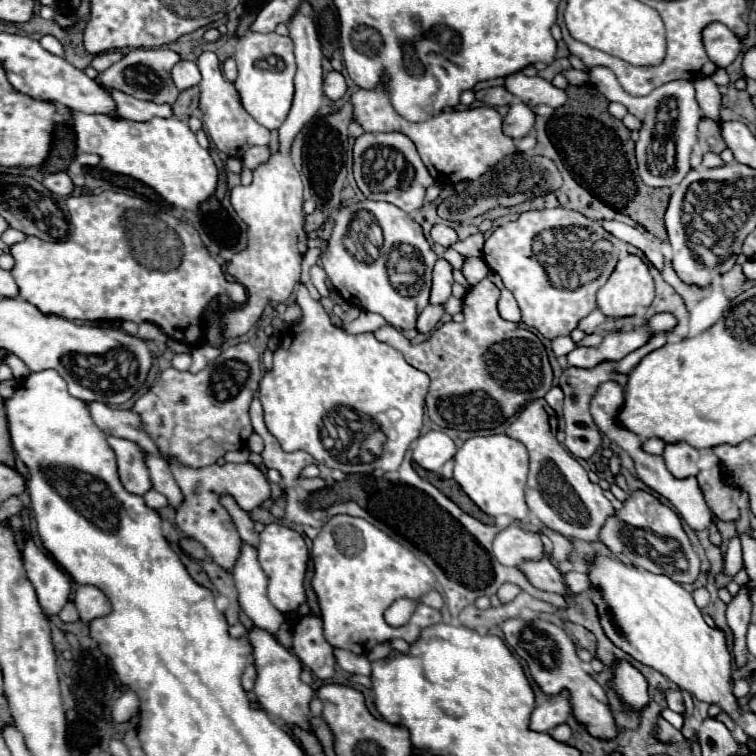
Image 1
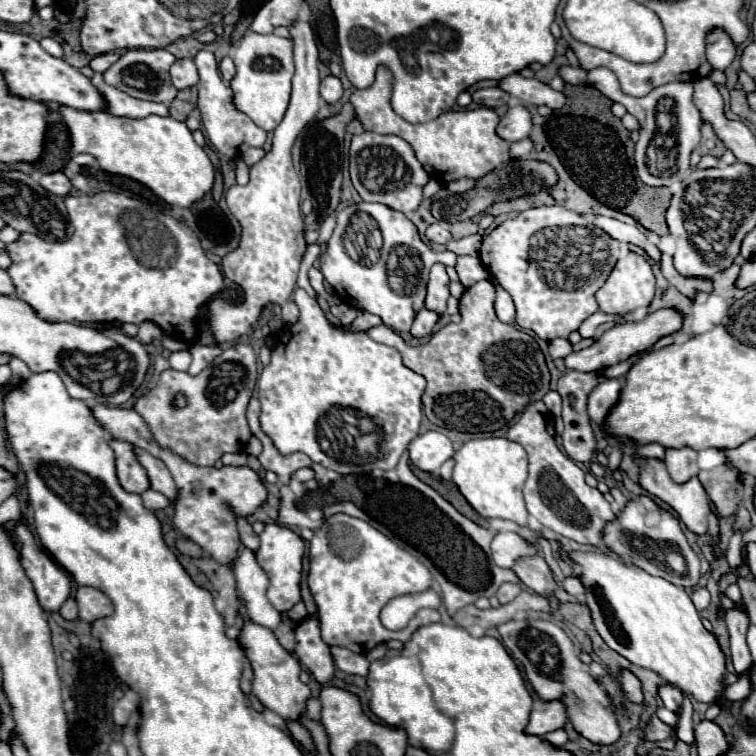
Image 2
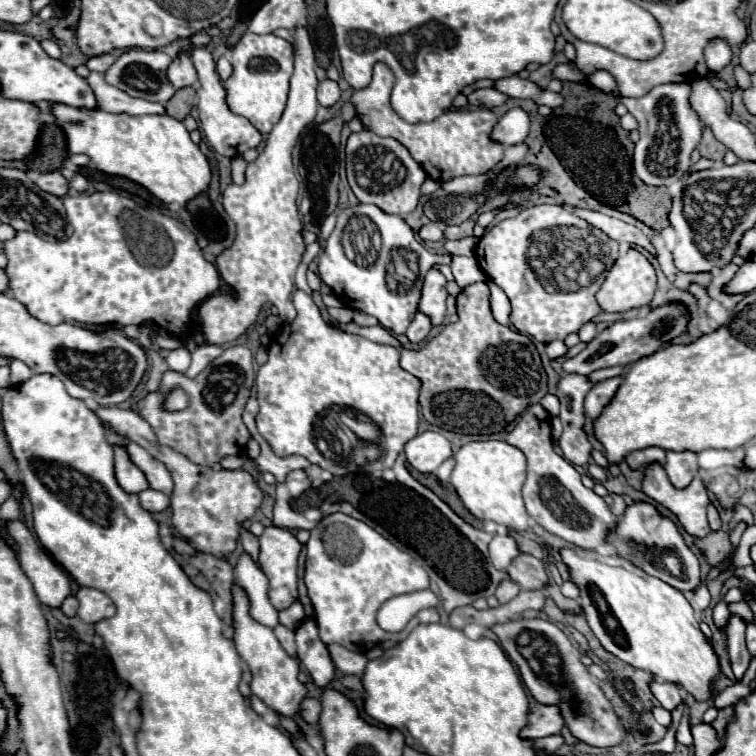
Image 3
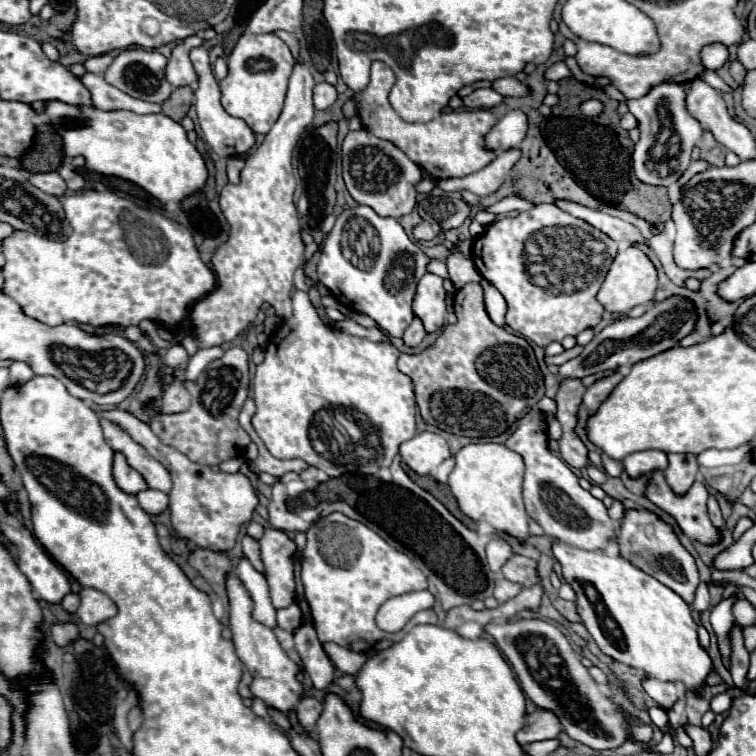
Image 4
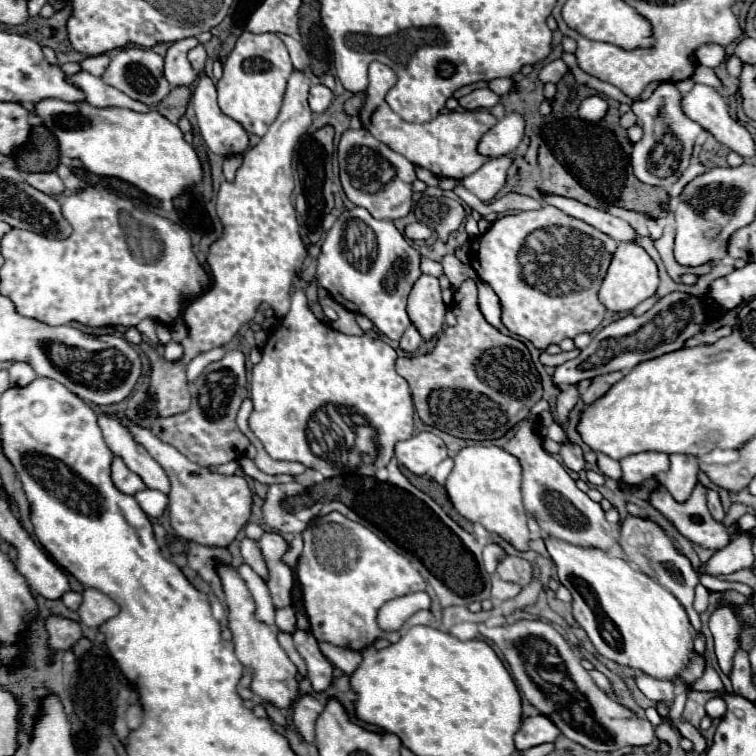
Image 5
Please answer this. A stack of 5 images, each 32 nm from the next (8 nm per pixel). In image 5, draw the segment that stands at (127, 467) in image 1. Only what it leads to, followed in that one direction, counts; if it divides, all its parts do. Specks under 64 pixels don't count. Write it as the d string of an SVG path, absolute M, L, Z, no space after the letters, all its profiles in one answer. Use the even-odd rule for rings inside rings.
M120 458L112 460L112 482L124 494L136 494L146 488L144 482L140 480L140 476L136 476L134 472L128 472L128 468L124 466L124 462Z

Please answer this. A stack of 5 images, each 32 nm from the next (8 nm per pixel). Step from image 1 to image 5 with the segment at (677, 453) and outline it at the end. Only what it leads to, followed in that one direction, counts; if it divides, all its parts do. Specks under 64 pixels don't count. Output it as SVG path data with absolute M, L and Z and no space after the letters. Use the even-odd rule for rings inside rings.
M672 454L670 462L670 470L660 474L658 480L676 502L686 502L688 494L692 494L698 484L698 460L686 454Z

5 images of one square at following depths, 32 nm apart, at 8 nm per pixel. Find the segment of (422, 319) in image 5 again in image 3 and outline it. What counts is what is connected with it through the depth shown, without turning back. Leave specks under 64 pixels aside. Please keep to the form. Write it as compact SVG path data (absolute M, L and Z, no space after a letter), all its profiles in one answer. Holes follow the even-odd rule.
M430 270L422 280L422 294L418 300L418 312L422 312L424 316L430 318L432 328L440 326L446 318L448 292L444 286L446 286L446 278L436 270Z

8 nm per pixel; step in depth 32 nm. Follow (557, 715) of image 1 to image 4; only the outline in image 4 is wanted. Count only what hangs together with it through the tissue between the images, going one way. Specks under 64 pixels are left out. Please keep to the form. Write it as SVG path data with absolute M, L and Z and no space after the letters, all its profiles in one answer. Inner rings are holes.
M536 710L534 714L526 716L526 724L522 726L522 730L516 734L518 744L524 748L532 742L540 742L540 740L550 740L556 738L560 734L560 722L554 716L554 712L550 710Z

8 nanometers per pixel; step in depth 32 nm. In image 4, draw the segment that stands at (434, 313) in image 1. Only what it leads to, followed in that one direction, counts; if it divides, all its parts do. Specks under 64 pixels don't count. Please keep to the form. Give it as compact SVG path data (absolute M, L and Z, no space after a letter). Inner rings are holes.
M414 320L414 322L408 326L408 330L404 332L402 340L404 340L404 344L406 344L406 346L416 348L416 346L424 340L424 336L426 336L426 332L424 332L422 322L420 322L420 320Z

